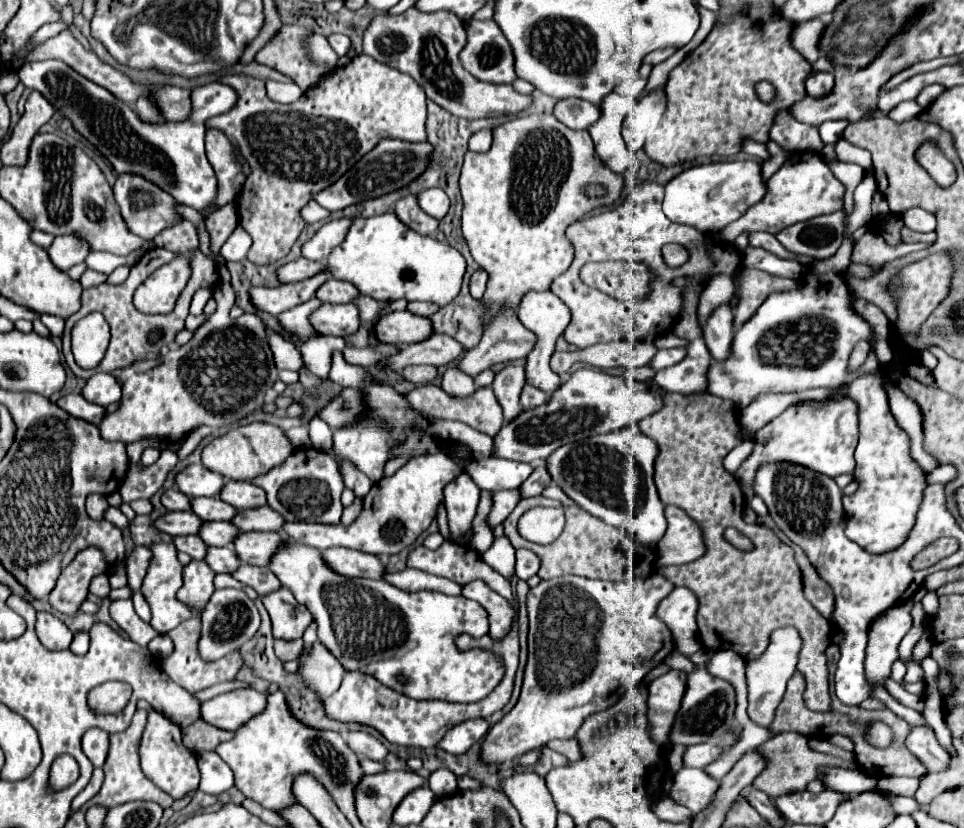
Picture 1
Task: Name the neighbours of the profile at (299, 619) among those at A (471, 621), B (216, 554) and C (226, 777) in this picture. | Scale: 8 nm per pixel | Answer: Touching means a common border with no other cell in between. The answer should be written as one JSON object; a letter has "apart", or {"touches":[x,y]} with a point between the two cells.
{"A":{"touches":[299,602]},"B":"apart","C":"apart"}

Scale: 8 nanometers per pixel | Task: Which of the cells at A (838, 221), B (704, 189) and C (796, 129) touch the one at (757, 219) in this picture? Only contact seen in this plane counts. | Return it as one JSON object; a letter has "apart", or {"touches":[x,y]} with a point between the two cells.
{"A":{"touches":[808,219]},"B":{"touches":[748,209]},"C":{"touches":[805,152]}}

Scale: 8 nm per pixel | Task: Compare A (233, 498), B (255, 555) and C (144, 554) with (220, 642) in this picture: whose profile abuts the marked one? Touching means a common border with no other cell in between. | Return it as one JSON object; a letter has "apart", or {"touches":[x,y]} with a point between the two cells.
{"A":"apart","B":"apart","C":"apart"}

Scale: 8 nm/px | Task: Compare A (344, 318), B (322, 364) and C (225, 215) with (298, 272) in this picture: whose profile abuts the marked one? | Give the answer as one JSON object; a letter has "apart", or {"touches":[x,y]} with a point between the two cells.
{"A":"apart","B":"apart","C":"apart"}

